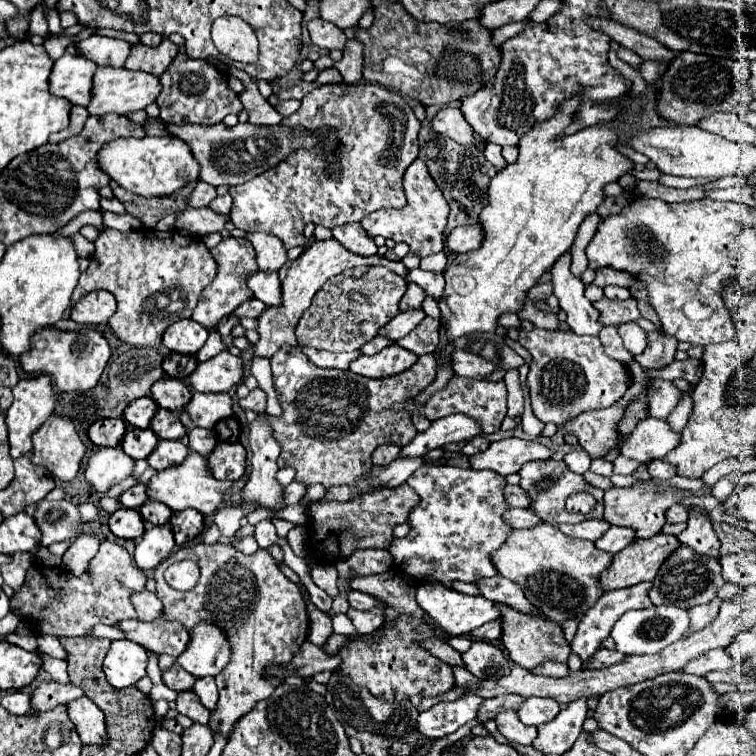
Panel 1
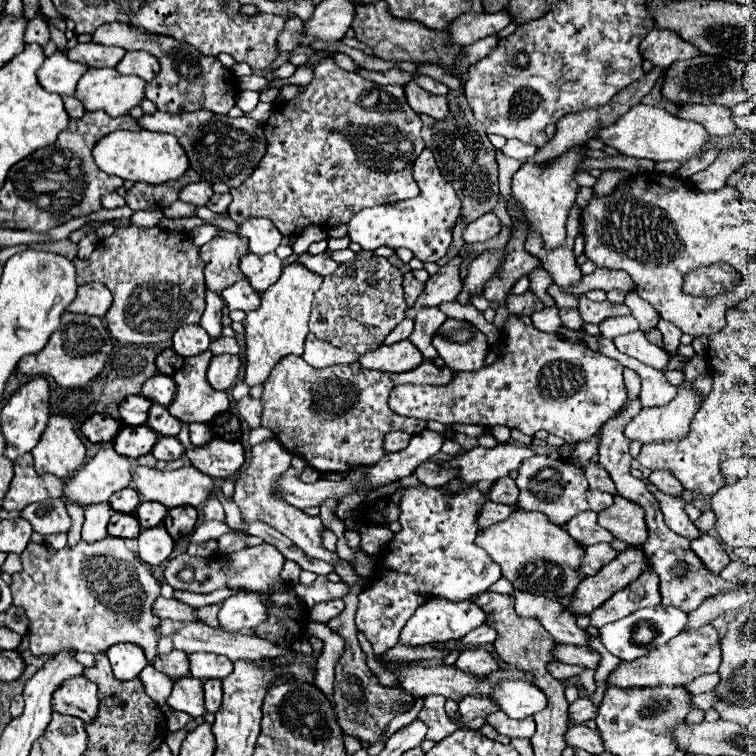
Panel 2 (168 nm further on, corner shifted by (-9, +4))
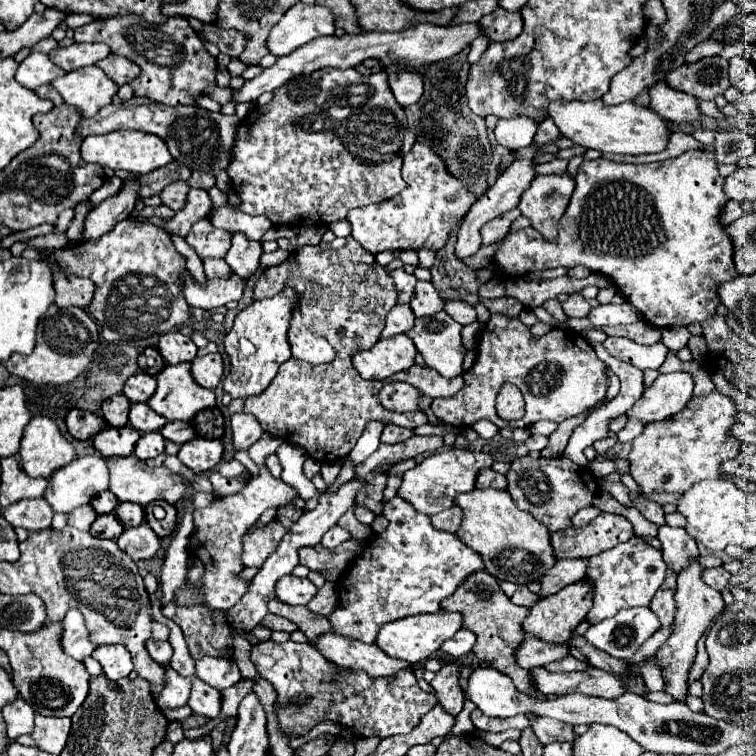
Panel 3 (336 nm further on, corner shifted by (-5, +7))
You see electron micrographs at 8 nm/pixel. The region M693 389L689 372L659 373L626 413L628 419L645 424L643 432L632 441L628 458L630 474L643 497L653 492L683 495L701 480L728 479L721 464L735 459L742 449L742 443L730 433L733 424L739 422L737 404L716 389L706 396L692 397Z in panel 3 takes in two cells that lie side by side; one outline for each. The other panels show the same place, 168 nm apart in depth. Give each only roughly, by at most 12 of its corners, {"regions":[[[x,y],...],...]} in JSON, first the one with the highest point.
{"regions":[[[689,372],[657,376],[626,413],[645,425],[690,402]],[[691,397],[632,441],[641,496],[728,479],[731,397]]]}

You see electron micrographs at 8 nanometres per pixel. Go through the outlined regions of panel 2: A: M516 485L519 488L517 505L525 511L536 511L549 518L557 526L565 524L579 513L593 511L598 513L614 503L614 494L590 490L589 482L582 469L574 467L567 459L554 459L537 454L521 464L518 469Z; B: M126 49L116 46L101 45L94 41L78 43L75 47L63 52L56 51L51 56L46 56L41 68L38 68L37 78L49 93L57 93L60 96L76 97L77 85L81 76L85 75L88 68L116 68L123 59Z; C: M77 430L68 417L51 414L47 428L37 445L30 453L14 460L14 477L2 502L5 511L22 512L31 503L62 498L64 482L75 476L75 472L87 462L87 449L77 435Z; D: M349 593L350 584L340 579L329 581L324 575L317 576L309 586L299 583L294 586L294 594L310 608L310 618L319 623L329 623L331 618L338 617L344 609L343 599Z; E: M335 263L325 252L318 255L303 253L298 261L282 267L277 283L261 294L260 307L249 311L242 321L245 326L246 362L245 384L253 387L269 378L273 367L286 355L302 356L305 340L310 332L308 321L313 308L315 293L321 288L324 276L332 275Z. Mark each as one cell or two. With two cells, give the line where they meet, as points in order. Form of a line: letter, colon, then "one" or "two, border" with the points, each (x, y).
A: one
B: two, border (65, 51), (72, 60), (82, 62), (88, 67)
C: two, border (31, 452), (33, 467), (38, 473), (52, 473), (64, 481)
D: two, border (342, 599), (331, 598), (323, 602), (317, 602), (310, 608)
E: two, border (297, 262), (301, 262), (307, 268), (323, 276)

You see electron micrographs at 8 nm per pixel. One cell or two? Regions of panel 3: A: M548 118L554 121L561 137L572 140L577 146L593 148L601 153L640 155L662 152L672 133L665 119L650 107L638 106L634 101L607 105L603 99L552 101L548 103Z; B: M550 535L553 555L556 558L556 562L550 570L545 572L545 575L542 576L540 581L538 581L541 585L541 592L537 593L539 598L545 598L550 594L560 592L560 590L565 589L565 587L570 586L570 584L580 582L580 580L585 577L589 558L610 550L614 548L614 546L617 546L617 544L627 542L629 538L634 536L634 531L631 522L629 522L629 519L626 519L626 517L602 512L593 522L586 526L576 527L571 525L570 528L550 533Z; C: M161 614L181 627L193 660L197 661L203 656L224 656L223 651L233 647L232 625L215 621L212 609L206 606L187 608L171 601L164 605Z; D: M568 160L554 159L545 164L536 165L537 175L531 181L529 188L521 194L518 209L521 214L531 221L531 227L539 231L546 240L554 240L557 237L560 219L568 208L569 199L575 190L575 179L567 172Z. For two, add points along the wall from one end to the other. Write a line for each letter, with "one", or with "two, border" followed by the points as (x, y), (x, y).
A: one
B: two, border (587, 559), (585, 557), (564, 557), (556, 560)
C: one
D: two, border (566, 171), (551, 172), (537, 174)

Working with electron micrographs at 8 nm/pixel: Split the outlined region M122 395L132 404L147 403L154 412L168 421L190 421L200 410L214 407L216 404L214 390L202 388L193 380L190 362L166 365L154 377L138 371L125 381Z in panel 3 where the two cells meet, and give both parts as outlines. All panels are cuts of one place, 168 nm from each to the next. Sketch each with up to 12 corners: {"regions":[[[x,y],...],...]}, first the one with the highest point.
{"regions":[[[190,362],[166,365],[146,403],[168,421],[214,407]],[[138,371],[125,381],[122,395],[146,403],[157,389],[155,377]]]}

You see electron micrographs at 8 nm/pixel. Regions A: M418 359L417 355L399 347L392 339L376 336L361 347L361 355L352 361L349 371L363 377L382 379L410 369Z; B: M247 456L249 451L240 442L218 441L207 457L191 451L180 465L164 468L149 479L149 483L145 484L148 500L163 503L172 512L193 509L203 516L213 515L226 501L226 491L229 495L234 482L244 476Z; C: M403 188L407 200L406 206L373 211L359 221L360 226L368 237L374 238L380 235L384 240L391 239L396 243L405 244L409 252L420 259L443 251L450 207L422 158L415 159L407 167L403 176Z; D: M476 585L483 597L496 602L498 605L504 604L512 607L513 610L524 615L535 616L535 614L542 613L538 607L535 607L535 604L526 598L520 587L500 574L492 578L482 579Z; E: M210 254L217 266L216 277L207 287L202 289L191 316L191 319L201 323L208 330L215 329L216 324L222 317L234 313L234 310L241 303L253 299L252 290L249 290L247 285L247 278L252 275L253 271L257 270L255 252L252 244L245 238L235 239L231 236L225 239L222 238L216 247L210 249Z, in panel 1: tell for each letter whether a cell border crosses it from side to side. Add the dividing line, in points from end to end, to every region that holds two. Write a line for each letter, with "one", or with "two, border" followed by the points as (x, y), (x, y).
A: two, border (393, 342), (373, 354), (361, 354)
B: two, border (205, 457), (207, 470), (214, 477), (220, 480), (229, 480), (233, 483)
C: one
D: one
E: one

